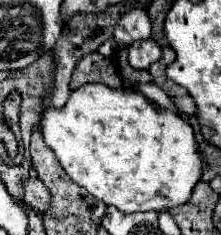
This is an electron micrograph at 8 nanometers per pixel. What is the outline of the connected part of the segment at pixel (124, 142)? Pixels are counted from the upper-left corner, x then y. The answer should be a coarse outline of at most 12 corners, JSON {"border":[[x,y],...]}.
{"border":[[128,88],[74,90],[42,134],[124,214],[186,204],[190,122]]}

